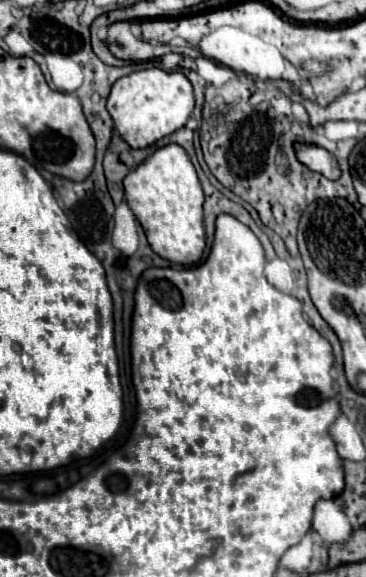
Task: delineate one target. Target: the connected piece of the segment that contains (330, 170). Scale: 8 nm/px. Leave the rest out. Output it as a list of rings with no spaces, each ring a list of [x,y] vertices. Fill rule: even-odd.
[[[297,142],[295,156],[303,166],[325,176],[327,180],[339,180],[339,176],[341,176],[341,168],[339,168],[339,162],[335,160],[335,156],[317,144]]]

